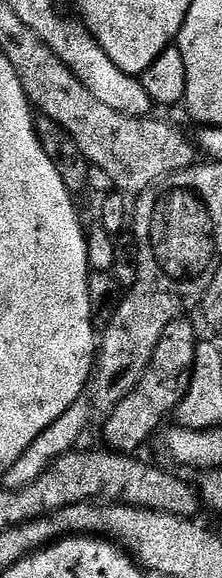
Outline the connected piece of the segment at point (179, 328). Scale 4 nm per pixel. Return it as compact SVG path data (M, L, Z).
M189 320L169 325L163 340L159 340L159 348L155 348L155 356L151 360L145 379L126 398L116 403L118 406L110 412L109 419L105 422L105 438L110 442L106 443L114 451L130 456L136 455L137 449L147 445L149 437L160 428L161 421L168 414L170 417L183 400L183 396L187 396L199 341L196 334L197 330Z

